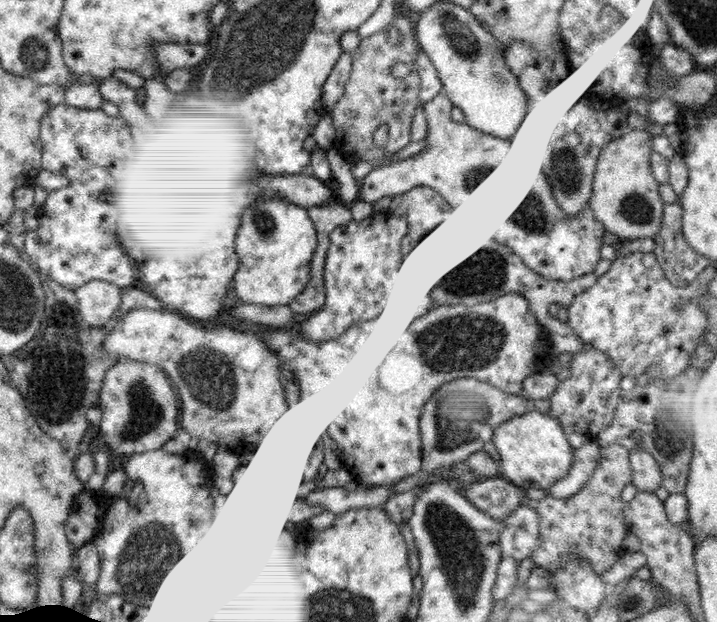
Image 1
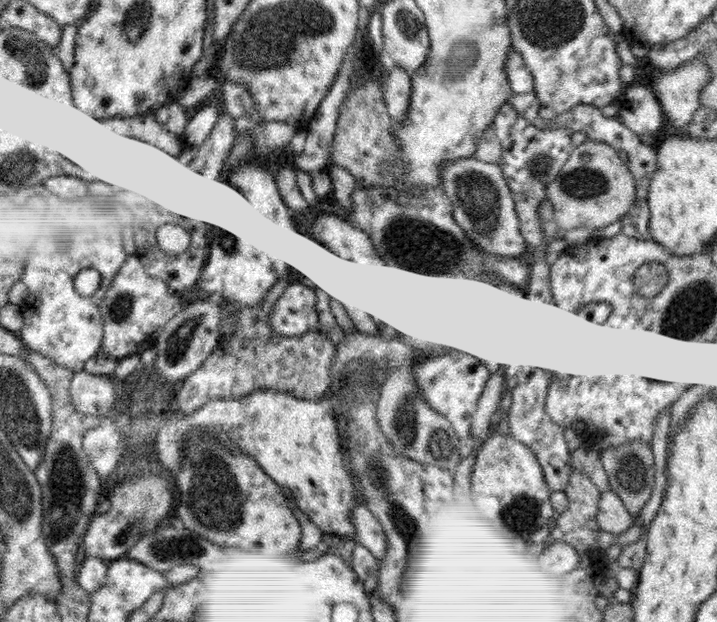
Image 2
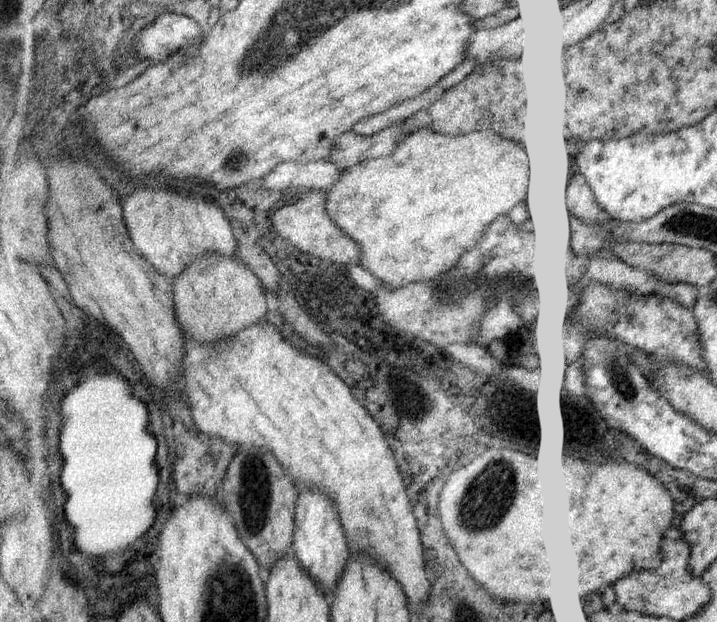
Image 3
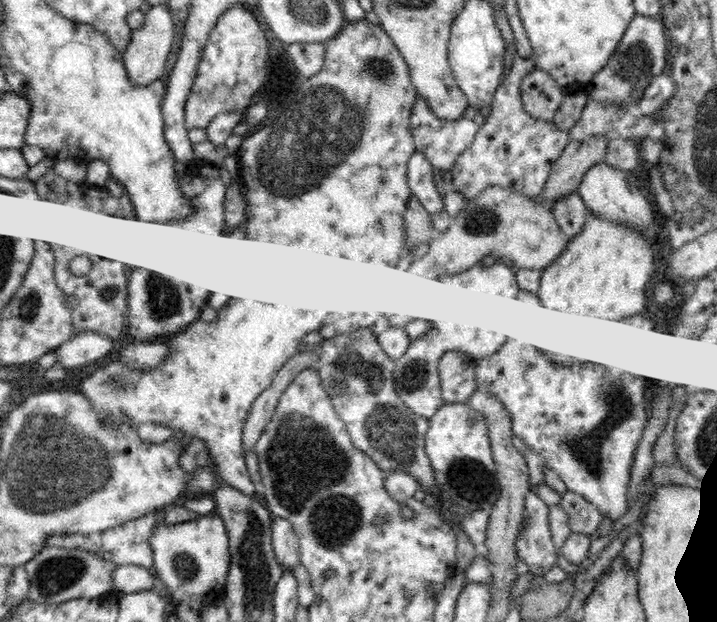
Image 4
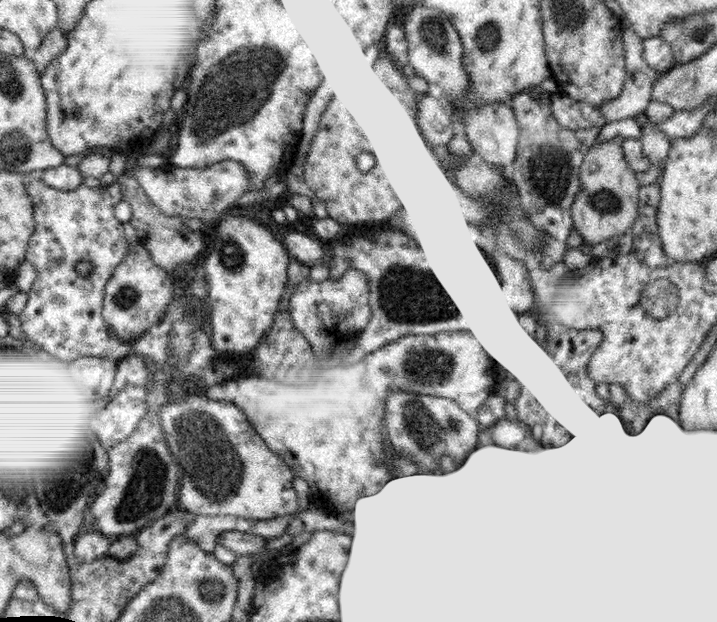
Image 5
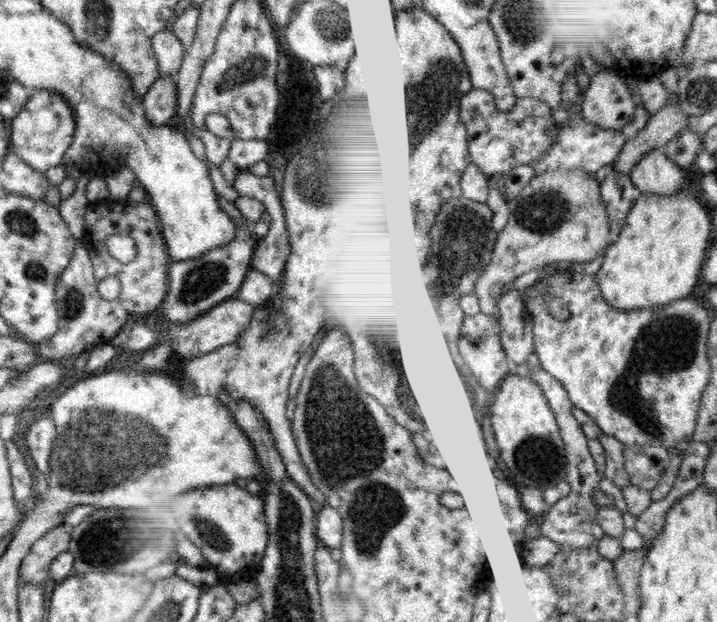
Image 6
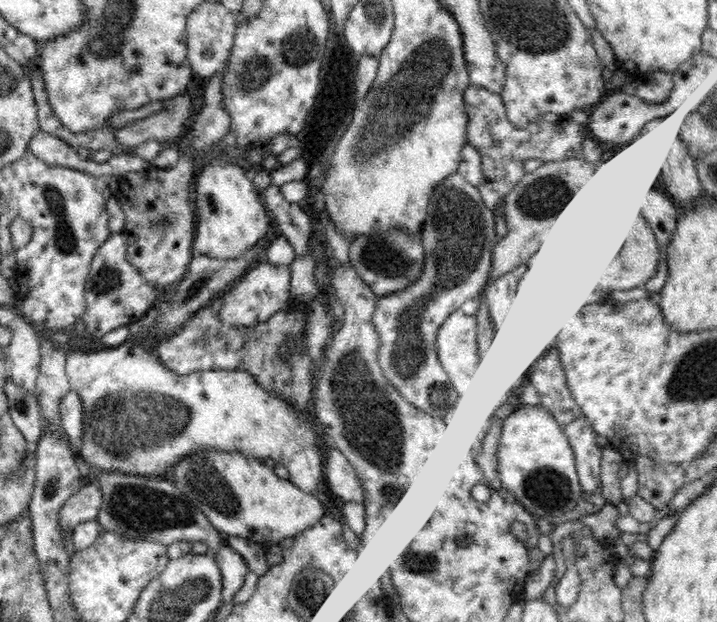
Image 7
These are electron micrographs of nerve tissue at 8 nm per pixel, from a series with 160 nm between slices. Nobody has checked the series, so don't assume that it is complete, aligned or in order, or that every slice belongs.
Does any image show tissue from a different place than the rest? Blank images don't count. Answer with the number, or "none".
3

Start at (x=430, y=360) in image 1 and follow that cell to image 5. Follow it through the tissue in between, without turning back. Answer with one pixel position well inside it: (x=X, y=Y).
(x=331, y=434)

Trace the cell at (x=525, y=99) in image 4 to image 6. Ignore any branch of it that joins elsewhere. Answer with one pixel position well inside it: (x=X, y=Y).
(x=608, y=102)

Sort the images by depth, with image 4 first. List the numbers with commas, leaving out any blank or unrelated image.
4, 6, 7, 2, 5, 1

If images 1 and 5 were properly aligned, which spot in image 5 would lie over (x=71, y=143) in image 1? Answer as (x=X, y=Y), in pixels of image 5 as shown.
(x=58, y=223)

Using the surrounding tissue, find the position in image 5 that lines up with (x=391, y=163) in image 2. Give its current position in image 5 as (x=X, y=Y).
(x=367, y=193)

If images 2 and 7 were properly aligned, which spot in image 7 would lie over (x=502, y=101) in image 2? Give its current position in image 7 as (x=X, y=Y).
(x=478, y=96)

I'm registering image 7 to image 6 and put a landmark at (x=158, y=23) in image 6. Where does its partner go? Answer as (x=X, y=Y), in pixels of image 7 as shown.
(x=193, y=4)

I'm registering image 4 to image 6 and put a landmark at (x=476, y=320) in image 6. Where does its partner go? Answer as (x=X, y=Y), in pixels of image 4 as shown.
(x=408, y=358)

